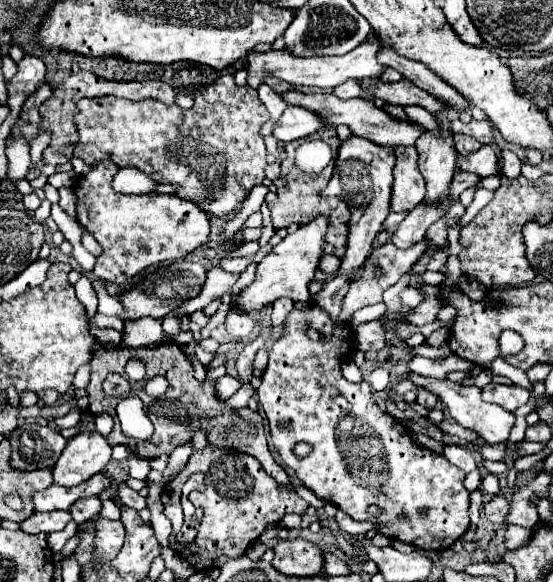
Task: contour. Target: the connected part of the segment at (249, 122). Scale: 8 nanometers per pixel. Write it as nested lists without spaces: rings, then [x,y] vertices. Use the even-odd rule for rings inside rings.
[[[230,74],[220,76],[212,86],[200,92],[192,110],[182,110],[176,104],[168,106],[160,100],[130,102],[122,98],[84,98],[76,106],[76,128],[80,138],[76,142],[74,156],[82,158],[86,164],[108,158],[120,168],[134,166],[154,178],[158,184],[172,184],[178,196],[196,202],[208,216],[230,216],[234,208],[246,200],[252,186],[264,180],[266,146],[264,138],[260,136],[260,128],[270,116],[258,98],[258,92],[250,86],[238,86]]]

